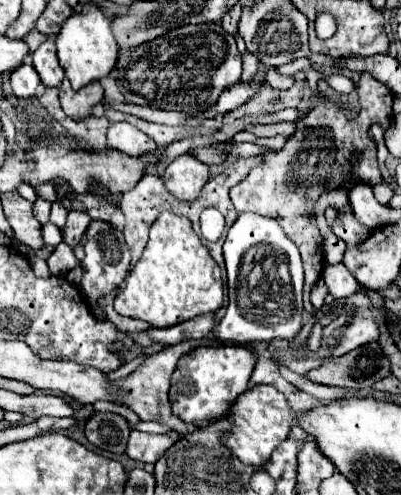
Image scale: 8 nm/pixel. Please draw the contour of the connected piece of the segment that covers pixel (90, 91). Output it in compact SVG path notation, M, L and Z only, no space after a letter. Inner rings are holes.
M65 79L59 87L59 99L63 111L71 119L85 119L91 115L93 107L103 101L103 87L99 83L89 83L89 87L83 87L81 91L73 91L69 81Z

